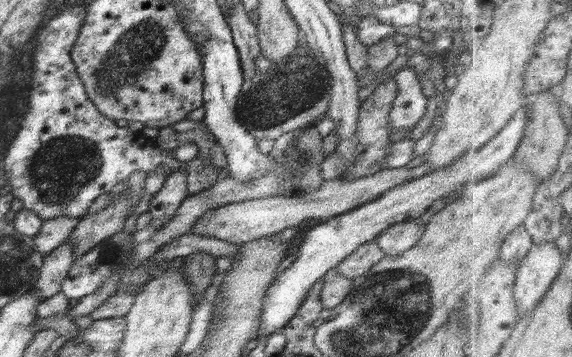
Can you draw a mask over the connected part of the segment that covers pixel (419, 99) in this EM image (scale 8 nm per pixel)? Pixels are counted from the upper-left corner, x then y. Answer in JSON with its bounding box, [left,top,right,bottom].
[389,66,428,133]

